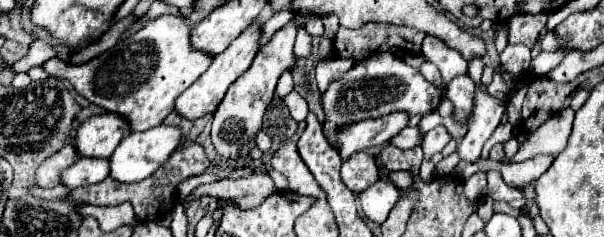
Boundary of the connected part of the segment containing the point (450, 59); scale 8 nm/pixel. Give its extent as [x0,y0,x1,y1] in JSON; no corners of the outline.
[423,36,467,84]

